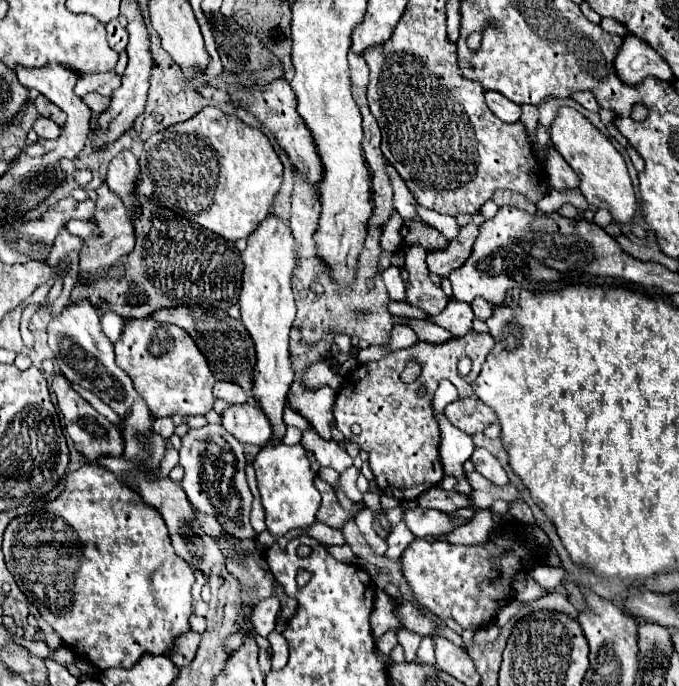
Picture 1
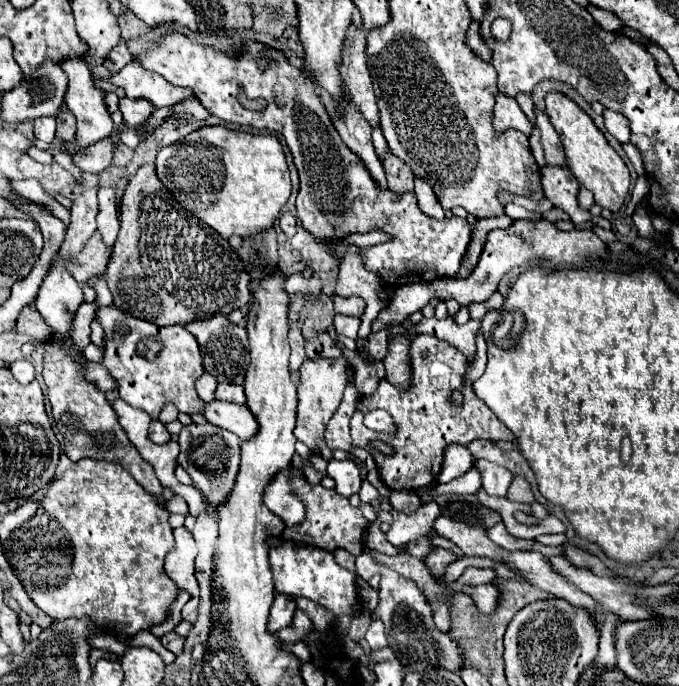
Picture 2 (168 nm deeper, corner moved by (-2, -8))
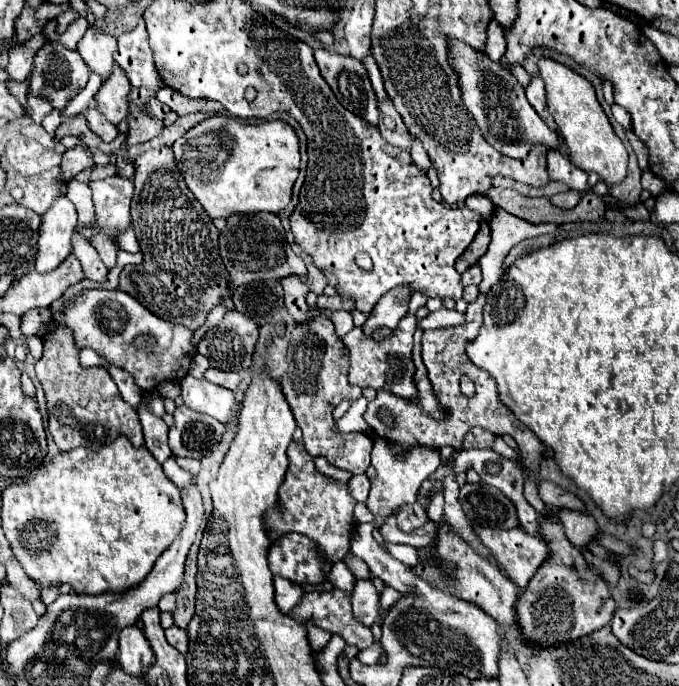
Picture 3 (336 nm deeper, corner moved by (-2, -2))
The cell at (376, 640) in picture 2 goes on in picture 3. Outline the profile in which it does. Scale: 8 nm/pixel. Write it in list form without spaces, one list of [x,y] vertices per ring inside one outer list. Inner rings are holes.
[[[356,580],[352,592],[352,612],[358,622],[372,626],[378,620],[378,592],[370,580]]]

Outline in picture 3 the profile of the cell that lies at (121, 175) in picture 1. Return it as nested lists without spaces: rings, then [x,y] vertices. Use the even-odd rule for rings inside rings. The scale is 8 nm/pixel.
[[[90,106],[84,116],[86,116],[88,126],[90,126],[104,142],[112,142],[112,140],[118,136],[118,128],[112,126],[112,122],[108,122],[94,106]]]

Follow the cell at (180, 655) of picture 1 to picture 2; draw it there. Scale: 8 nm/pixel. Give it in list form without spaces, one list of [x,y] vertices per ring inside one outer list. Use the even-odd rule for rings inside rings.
[[[172,630],[172,632],[164,634],[160,640],[162,640],[162,646],[164,646],[166,650],[170,650],[172,654],[176,654],[176,656],[184,652],[184,642],[186,642],[186,640],[184,640],[182,636],[178,636],[178,634],[176,634],[176,630]]]

